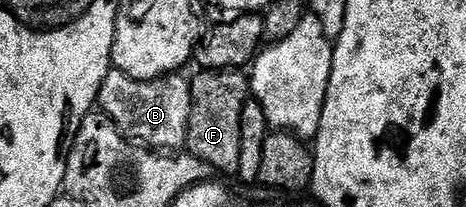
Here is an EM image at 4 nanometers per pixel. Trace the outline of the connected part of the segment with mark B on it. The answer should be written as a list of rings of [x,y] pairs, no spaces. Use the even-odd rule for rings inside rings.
[[[112,69],[104,77],[104,85],[100,85],[97,106],[127,139],[139,145],[163,153],[185,148],[188,121],[192,113],[192,93],[190,79],[184,76],[185,74],[175,73],[140,81],[128,77],[123,71]]]

